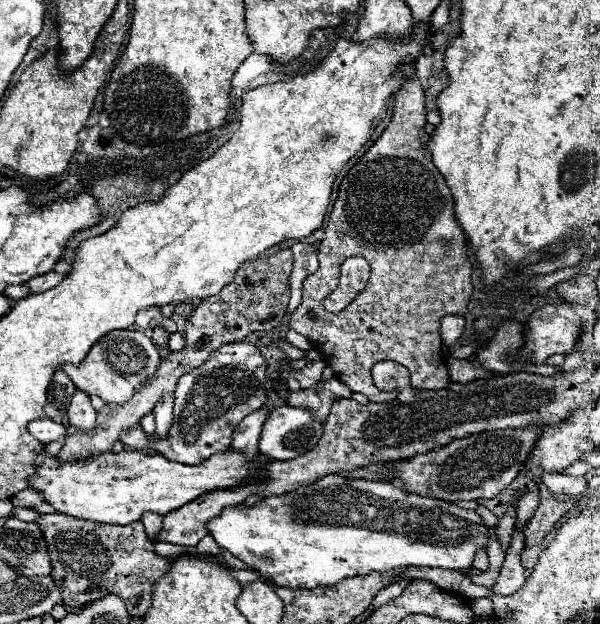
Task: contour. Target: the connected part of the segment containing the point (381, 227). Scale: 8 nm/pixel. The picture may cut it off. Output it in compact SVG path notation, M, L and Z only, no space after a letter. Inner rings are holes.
M406 63L406 67L400 67L400 75L404 79L402 87L396 91L396 95L392 97L394 99L394 113L392 113L392 119L388 123L388 127L384 129L384 133L374 141L374 145L360 157L360 161L348 171L348 175L344 177L344 181L340 183L340 189L338 189L338 199L334 201L334 209L330 213L330 221L326 225L326 231L324 231L324 239L320 241L320 247L318 247L318 261L320 261L320 267L316 273L308 275L304 279L304 287L302 287L302 303L298 305L298 309L288 317L288 327L298 331L300 335L304 335L322 355L324 363L330 365L334 369L334 375L336 379L340 379L344 385L348 385L352 391L358 391L358 393L364 393L370 401L392 401L394 397L398 397L398 389L394 391L382 391L374 385L372 381L372 375L370 375L370 369L378 363L378 361L384 361L384 359L392 359L396 363L402 363L408 371L410 371L410 385L414 389L442 389L450 383L450 377L448 377L448 367L442 359L442 339L440 339L440 319L444 315L460 315L464 317L466 313L466 307L468 307L468 301L472 297L472 263L468 259L468 251L466 251L466 237L462 233L462 227L456 223L454 219L454 201L452 201L452 195L450 195L450 189L446 187L444 183L444 177L440 175L440 171L434 167L432 163L432 157L426 149L426 143L428 143L428 133L424 131L424 125L426 125L426 107L424 107L424 89L418 81L418 73L416 73L416 63ZM350 255L360 255L360 257L366 257L366 261L370 263L370 279L368 279L368 285L366 289L352 301L352 305L348 305L342 313L330 313L324 309L322 301L338 287L338 279L340 279L340 265L344 263L346 257ZM308 311L314 311L316 313L316 321L312 321L308 317Z

